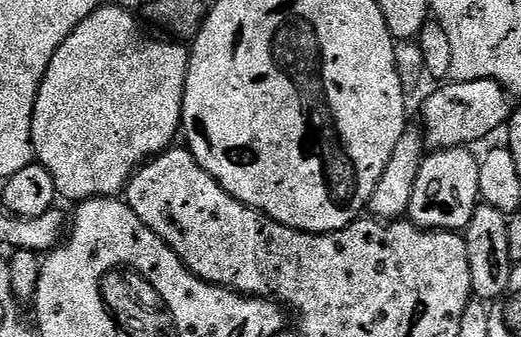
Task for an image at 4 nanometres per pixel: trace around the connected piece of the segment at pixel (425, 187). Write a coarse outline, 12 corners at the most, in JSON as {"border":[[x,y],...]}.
{"border":[[428,153],[406,217],[466,231],[480,205],[478,157]]}

